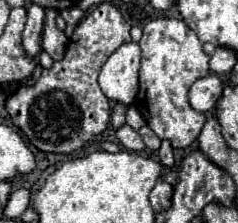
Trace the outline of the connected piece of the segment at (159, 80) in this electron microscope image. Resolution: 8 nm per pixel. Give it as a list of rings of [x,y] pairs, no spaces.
[[[154,19],[144,25],[140,39],[140,91],[136,109],[142,113],[150,129],[160,139],[170,139],[174,149],[184,149],[196,141],[204,127],[204,115],[194,111],[188,103],[188,89],[200,77],[210,73],[210,57],[204,53],[198,35],[182,19]]]

